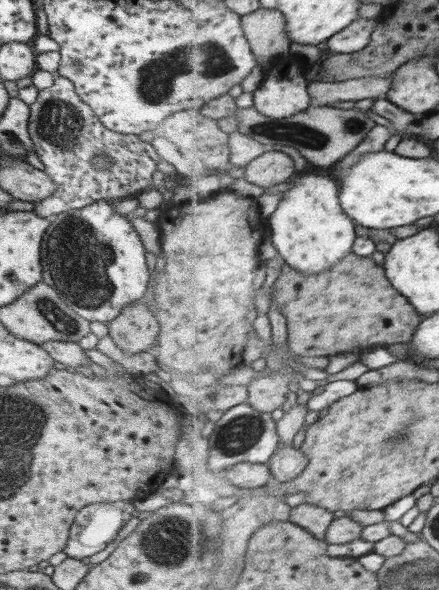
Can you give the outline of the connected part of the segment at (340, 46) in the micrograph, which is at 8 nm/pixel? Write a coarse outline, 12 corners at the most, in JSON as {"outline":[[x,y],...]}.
{"outline":[[358,18],[327,42],[336,54],[365,50],[378,19]]}

